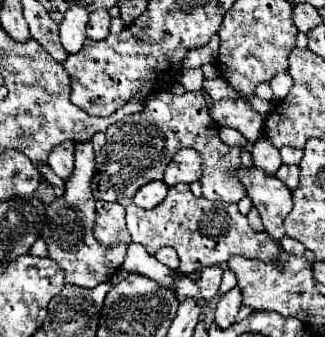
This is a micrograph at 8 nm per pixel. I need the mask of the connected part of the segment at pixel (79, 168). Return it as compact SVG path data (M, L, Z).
M77 143L75 145L75 171L65 181L65 195L51 203L45 213L45 227L41 237L47 241L49 257L61 265L65 271L65 281L79 287L97 287L103 281L109 281L115 271L119 271L127 245L111 245L103 247L93 237L93 221L95 221L95 199L91 197L91 177L93 177L93 145Z

